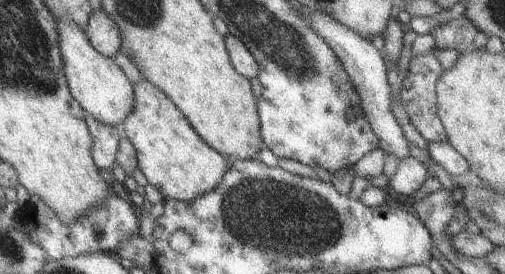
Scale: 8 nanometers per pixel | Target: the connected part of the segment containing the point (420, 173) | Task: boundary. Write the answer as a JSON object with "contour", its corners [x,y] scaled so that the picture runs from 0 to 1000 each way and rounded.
{"contour":[[[816,569],[802,573],[788,595],[786,620],[774,650],[774,679],[786,708],[816,712],[846,657],[846,620],[838,599]]]}

